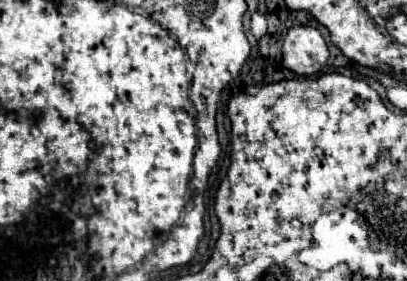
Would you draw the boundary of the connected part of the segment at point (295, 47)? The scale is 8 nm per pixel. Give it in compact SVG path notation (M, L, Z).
M289 28L283 40L283 66L301 76L317 74L329 58L327 42L317 28Z

